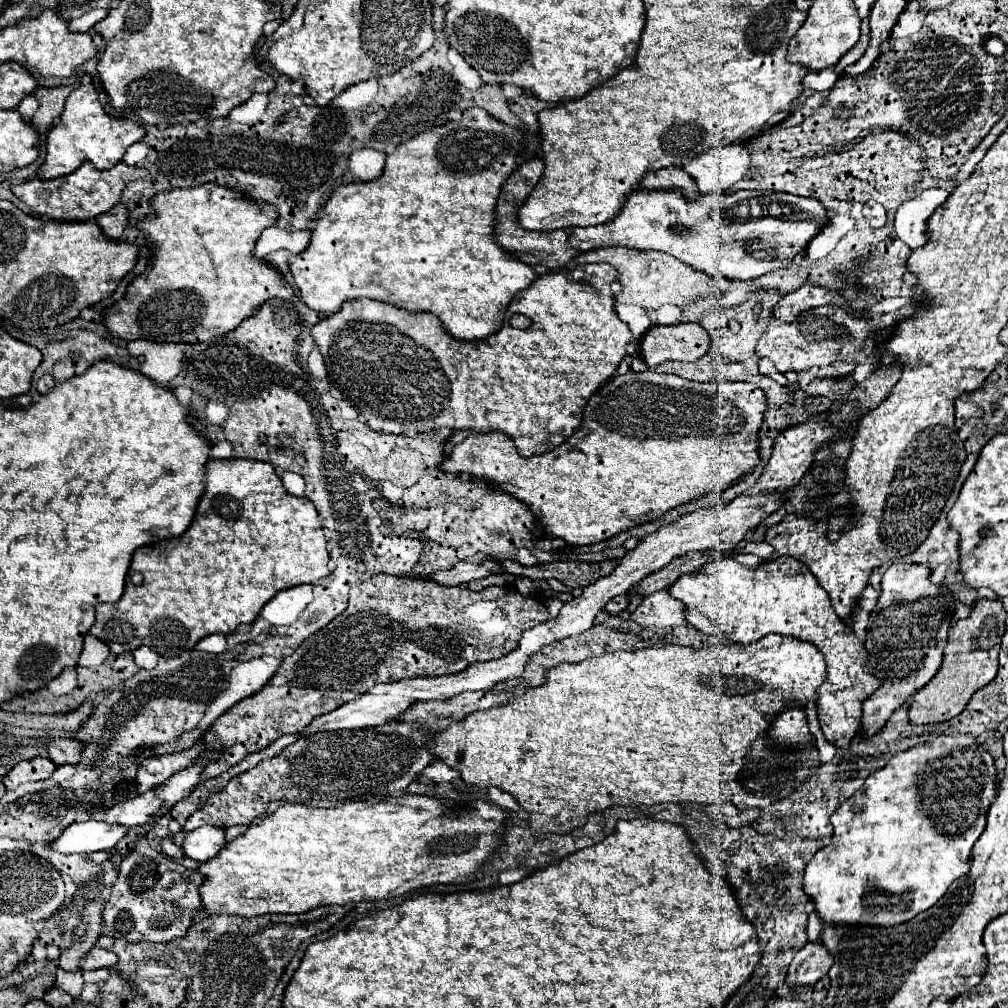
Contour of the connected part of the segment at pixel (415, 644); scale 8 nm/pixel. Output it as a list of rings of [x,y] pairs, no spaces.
[[[386,573],[372,575],[364,583],[352,587],[348,609],[324,629],[308,637],[290,657],[286,657],[276,675],[258,693],[242,699],[214,721],[202,737],[202,743],[212,751],[222,751],[224,755],[218,763],[206,765],[202,777],[218,777],[246,755],[262,751],[282,735],[302,731],[316,717],[338,709],[378,683],[460,673],[470,663],[500,659],[518,647],[518,637],[524,629],[536,627],[546,619],[548,611],[544,603],[538,597],[520,595],[516,587],[486,587],[476,593],[460,587],[444,587],[434,581],[414,581]]]

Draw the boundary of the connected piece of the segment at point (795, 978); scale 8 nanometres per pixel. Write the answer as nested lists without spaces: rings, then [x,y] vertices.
[[[808,943],[794,955],[784,983],[790,989],[814,987],[828,973],[832,963],[834,957],[826,951],[822,943]]]

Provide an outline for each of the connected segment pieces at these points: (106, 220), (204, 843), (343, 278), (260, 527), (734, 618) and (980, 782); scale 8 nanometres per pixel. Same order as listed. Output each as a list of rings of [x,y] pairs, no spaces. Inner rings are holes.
[[[116,205],[114,209],[102,213],[102,217],[98,217],[98,225],[100,229],[110,237],[110,239],[120,239],[122,237],[122,231],[126,229],[126,223],[128,223],[130,215],[128,215],[128,209],[124,205]]]
[[[204,825],[194,831],[190,831],[182,843],[182,851],[192,861],[204,863],[218,855],[218,851],[224,847],[224,829],[214,825]]]
[[[472,107],[464,113],[464,117],[460,121],[450,121],[442,127],[434,127],[430,131],[424,131],[416,137],[412,137],[410,141],[402,143],[396,147],[396,151],[392,155],[386,157],[386,167],[382,177],[378,177],[376,181],[370,183],[350,183],[350,185],[340,185],[332,197],[328,199],[328,203],[324,205],[322,217],[318,221],[314,221],[312,227],[312,239],[306,251],[302,251],[300,255],[296,255],[290,263],[290,271],[294,275],[294,281],[302,293],[304,303],[322,313],[322,315],[330,315],[334,311],[338,311],[342,307],[344,301],[350,299],[358,299],[358,297],[368,297],[368,299],[378,299],[378,301],[386,301],[386,303],[394,303],[402,309],[408,311],[430,311],[434,313],[442,325],[446,327],[446,331],[456,337],[456,339],[464,339],[464,341],[474,341],[474,339],[484,339],[496,331],[500,331],[502,323],[504,323],[504,313],[510,305],[510,301],[514,299],[514,295],[526,287],[530,287],[530,283],[538,277],[536,271],[522,263],[516,257],[508,257],[504,253],[504,249],[496,243],[494,237],[494,225],[496,225],[496,201],[500,195],[500,189],[504,185],[504,181],[508,179],[508,175],[514,173],[514,169],[518,167],[518,161],[522,157],[522,141],[524,141],[524,133],[518,127],[510,127],[502,121],[498,121],[496,117],[492,117],[486,109],[482,107]]]
[[[212,459],[206,465],[206,491],[198,503],[198,511],[196,517],[190,525],[190,529],[174,539],[138,549],[132,557],[132,565],[128,569],[128,577],[126,577],[126,587],[124,587],[124,595],[120,597],[120,601],[112,603],[112,605],[96,605],[96,621],[90,629],[90,633],[94,637],[98,637],[100,641],[104,641],[112,653],[128,653],[134,651],[142,645],[150,647],[152,651],[156,651],[162,657],[176,657],[184,651],[194,649],[194,645],[212,635],[212,633],[234,633],[238,629],[238,625],[250,625],[260,609],[264,607],[264,603],[268,603],[278,591],[286,589],[286,587],[294,587],[294,585],[302,585],[302,583],[318,583],[322,577],[326,577],[330,573],[328,569],[328,551],[326,551],[326,539],[322,533],[322,525],[318,521],[318,513],[316,507],[310,503],[310,499],[306,497],[294,497],[290,495],[280,477],[276,475],[276,469],[270,463],[262,463],[262,461],[250,461],[250,459]]]
[[[782,555],[772,561],[764,561],[762,569],[750,569],[744,565],[730,565],[730,571],[724,571],[724,557],[712,563],[706,563],[698,573],[686,573],[670,585],[670,595],[686,605],[686,621],[702,633],[728,637],[734,643],[748,645],[754,643],[768,633],[778,635],[792,635],[804,641],[814,643],[824,655],[828,665],[828,677],[818,687],[818,719],[824,731],[824,737],[834,743],[838,749],[848,749],[852,737],[860,731],[862,719],[862,703],[880,687],[880,679],[872,675],[868,665],[868,653],[864,643],[854,635],[852,627],[846,625],[832,609],[828,593],[818,585],[816,577],[810,569],[798,561],[796,557]]]
[[[940,735],[936,737],[932,743],[926,745],[916,745],[908,751],[896,753],[884,769],[872,773],[866,783],[862,785],[862,789],[858,789],[848,801],[844,801],[834,815],[830,817],[832,827],[834,827],[834,837],[832,843],[822,847],[806,865],[806,873],[804,873],[804,893],[814,901],[816,905],[816,913],[818,917],[826,923],[826,925],[870,925],[870,927],[890,927],[890,925],[900,925],[910,921],[912,917],[916,917],[918,913],[930,909],[932,905],[936,905],[936,901],[948,891],[948,887],[952,885],[952,881],[956,881],[958,877],[966,875],[970,869],[970,851],[972,845],[978,841],[978,837],[982,835],[984,827],[986,827],[986,813],[988,807],[992,803],[992,799],[996,797],[996,789],[998,789],[998,777],[996,777],[996,767],[994,767],[994,759],[988,751],[984,751],[984,747],[980,743],[976,743],[974,735]]]

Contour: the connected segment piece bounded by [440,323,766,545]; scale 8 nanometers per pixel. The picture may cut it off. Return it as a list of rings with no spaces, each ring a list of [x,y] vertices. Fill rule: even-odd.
[[[682,323],[682,325],[654,325],[650,327],[642,341],[640,341],[640,357],[642,361],[650,367],[642,373],[634,373],[634,371],[628,371],[626,375],[622,377],[612,377],[598,393],[594,393],[584,409],[584,421],[582,421],[582,427],[578,429],[578,433],[574,433],[572,437],[568,437],[562,445],[558,445],[556,449],[552,449],[550,453],[544,453],[544,455],[536,455],[536,457],[522,457],[518,455],[516,447],[514,447],[514,441],[510,437],[506,437],[504,433],[496,433],[496,431],[490,431],[490,433],[474,433],[470,437],[466,437],[462,443],[454,445],[452,453],[446,455],[446,461],[440,465],[444,471],[448,473],[468,473],[470,477],[474,479],[484,479],[484,481],[494,481],[496,485],[506,485],[506,491],[510,495],[514,495],[516,499],[520,499],[522,503],[530,505],[534,513],[540,515],[540,525],[544,527],[544,531],[550,535],[550,537],[560,537],[564,539],[566,543],[570,545],[592,545],[592,543],[598,543],[598,541],[604,541],[604,539],[610,539],[630,527],[636,527],[636,525],[642,525],[642,523],[648,523],[648,521],[654,521],[654,519],[660,519],[666,511],[674,509],[674,507],[680,507],[680,505],[686,505],[686,503],[692,503],[700,497],[706,497],[706,495],[714,495],[714,497],[720,497],[722,491],[726,491],[728,487],[732,487],[734,483],[738,483],[738,479],[742,479],[754,465],[758,465],[760,461],[760,445],[758,445],[758,433],[760,433],[760,427],[762,427],[762,419],[764,419],[764,411],[766,411],[766,395],[760,387],[754,387],[752,383],[732,383],[732,391],[718,391],[716,389],[716,399],[686,399],[686,381],[688,379],[682,379],[682,377],[674,377],[674,375],[664,375],[664,373],[656,373],[652,367],[668,361],[668,359],[674,359],[674,361],[698,361],[700,357],[704,357],[706,353],[710,351],[710,335],[698,325],[698,323]],[[686,411],[690,413],[702,413],[698,415],[696,419],[688,417],[686,419]]]

